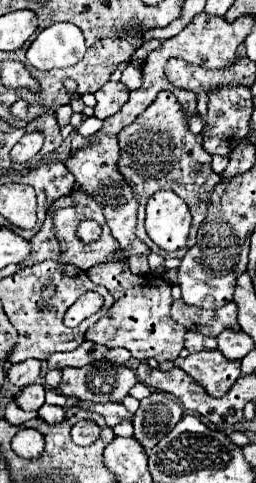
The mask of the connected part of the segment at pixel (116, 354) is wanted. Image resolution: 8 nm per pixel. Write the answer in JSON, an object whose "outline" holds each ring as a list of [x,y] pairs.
{"outline":[[[112,348],[106,358],[114,364],[126,364],[130,360],[130,352],[126,348]]]}

